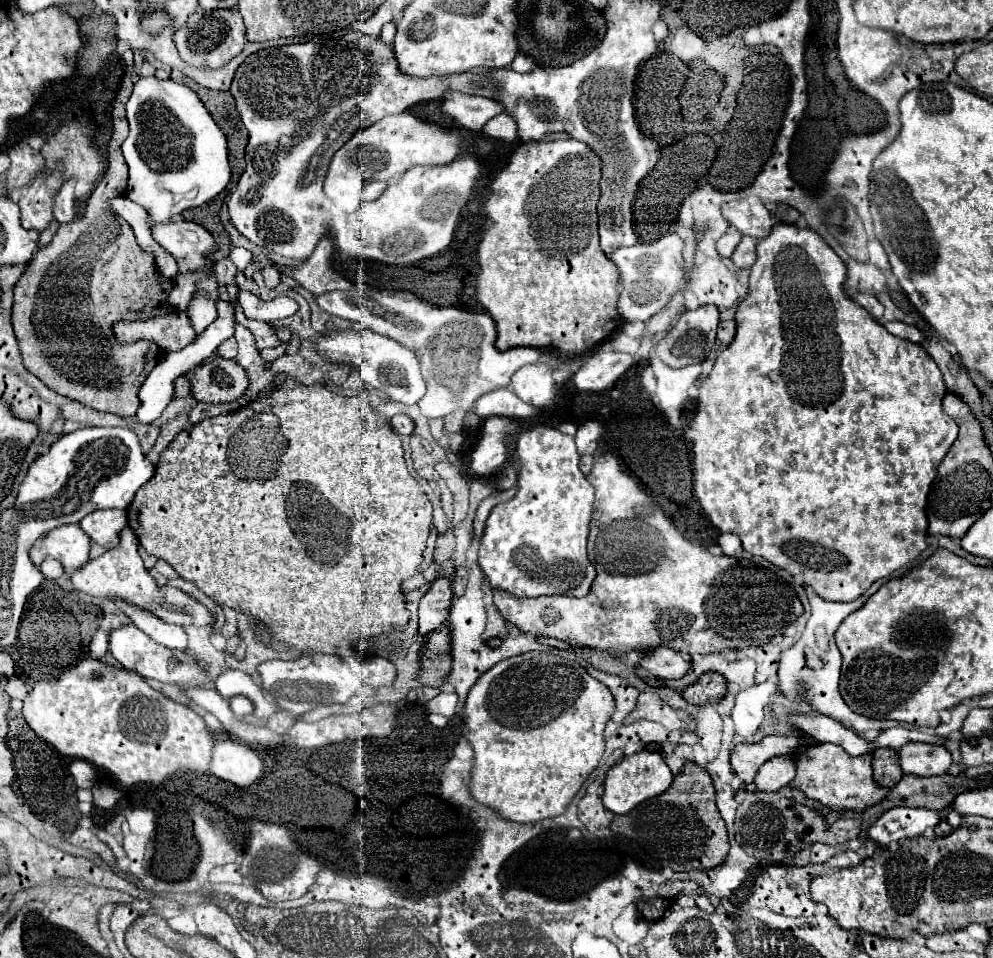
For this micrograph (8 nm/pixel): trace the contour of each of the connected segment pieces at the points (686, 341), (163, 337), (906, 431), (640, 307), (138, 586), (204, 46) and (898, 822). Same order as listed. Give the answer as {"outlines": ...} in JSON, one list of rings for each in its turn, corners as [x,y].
{"outlines":[[[[714,305],[684,311],[670,331],[660,339],[662,361],[670,367],[702,363],[716,343],[718,321],[718,309]]],[[[172,311],[148,321],[114,321],[112,333],[120,345],[146,339],[164,351],[180,351],[196,339],[196,331],[186,311]]],[[[778,221],[772,233],[758,241],[758,259],[750,269],[748,295],[736,309],[736,337],[716,357],[712,373],[700,385],[698,411],[690,423],[688,439],[694,451],[694,495],[712,521],[722,533],[734,533],[740,537],[742,547],[752,555],[760,555],[790,575],[802,575],[804,583],[810,585],[816,595],[824,601],[854,601],[874,581],[890,577],[896,569],[914,561],[926,545],[926,499],[938,465],[952,447],[958,435],[958,425],[950,415],[942,411],[942,397],[946,385],[936,361],[926,353],[924,347],[912,345],[884,329],[864,307],[856,305],[844,291],[846,265],[834,253],[834,249],[808,227]]],[[[668,233],[658,241],[636,243],[632,247],[616,249],[614,253],[608,255],[608,259],[618,267],[620,281],[622,281],[622,293],[618,299],[618,313],[622,321],[628,323],[648,321],[654,313],[658,313],[668,303],[668,299],[676,293],[676,285],[680,285],[684,277],[682,249],[684,249],[684,241],[680,241],[676,233]]],[[[130,527],[124,529],[122,541],[116,549],[102,553],[96,559],[90,559],[82,569],[72,573],[72,585],[78,591],[84,591],[92,597],[108,599],[108,597],[124,597],[126,601],[132,601],[132,605],[140,605],[140,609],[152,609],[158,617],[162,617],[166,623],[174,623],[180,627],[206,627],[212,623],[212,613],[198,603],[188,593],[176,589],[176,587],[160,587],[156,579],[148,573],[144,567],[140,555],[138,555],[138,537],[132,533]]],[[[198,7],[198,11],[188,17],[184,27],[180,27],[174,33],[174,43],[176,43],[180,57],[188,65],[200,67],[200,69],[220,69],[230,59],[234,59],[244,47],[246,29],[244,29],[242,17],[236,7],[234,9],[212,9],[212,11],[204,11]]],[[[894,807],[886,811],[876,823],[868,827],[866,837],[880,847],[890,845],[890,841],[900,841],[906,837],[920,837],[928,827],[936,827],[946,819],[946,809],[930,811],[930,809],[914,809],[914,807]]]]}

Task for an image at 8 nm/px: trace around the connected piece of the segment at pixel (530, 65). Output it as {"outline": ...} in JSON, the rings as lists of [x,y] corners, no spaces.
{"outline":[[[520,53],[518,57],[516,57],[516,61],[510,65],[514,71],[532,71],[536,65],[534,65],[534,59],[530,57],[530,55],[524,55],[524,53]]]}

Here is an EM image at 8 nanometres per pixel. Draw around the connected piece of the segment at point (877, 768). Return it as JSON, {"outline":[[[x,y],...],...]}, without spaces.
{"outline":[[[876,749],[872,753],[874,761],[872,761],[872,767],[874,767],[874,781],[878,781],[878,785],[882,787],[894,787],[900,779],[902,779],[902,773],[900,773],[900,765],[896,761],[896,751],[892,749]]]}

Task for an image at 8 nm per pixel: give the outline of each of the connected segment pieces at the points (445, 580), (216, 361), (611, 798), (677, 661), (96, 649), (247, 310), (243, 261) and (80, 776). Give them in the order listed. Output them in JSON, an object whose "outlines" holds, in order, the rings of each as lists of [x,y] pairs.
{"outlines":[[[[448,575],[438,577],[434,583],[430,583],[428,591],[420,599],[420,627],[418,633],[426,637],[432,629],[436,629],[440,623],[446,621],[448,609],[452,601],[452,579]]],[[[212,355],[186,373],[192,397],[202,403],[226,403],[242,397],[248,387],[244,369],[230,359]]],[[[640,751],[630,757],[624,757],[618,765],[614,765],[604,781],[604,807],[616,815],[624,815],[632,811],[638,803],[652,799],[656,795],[662,795],[672,785],[672,771],[664,763],[664,757],[660,753],[652,751]]],[[[652,649],[640,657],[640,667],[656,679],[680,679],[688,673],[690,661],[674,649]]],[[[100,629],[100,631],[94,635],[94,639],[92,639],[92,643],[90,643],[90,655],[92,655],[94,659],[102,659],[102,657],[106,655],[110,631],[112,631],[112,629]]],[[[238,289],[238,303],[247,318],[267,323],[287,318],[298,311],[298,303],[286,295],[271,301],[262,301],[244,289]]],[[[232,247],[228,259],[230,259],[238,269],[246,269],[248,263],[250,263],[250,259],[252,259],[252,253],[246,251],[246,249],[242,249],[242,247]]],[[[72,761],[70,765],[70,773],[74,777],[74,783],[78,787],[92,787],[94,785],[94,769],[92,765],[88,765],[88,761]]]]}

